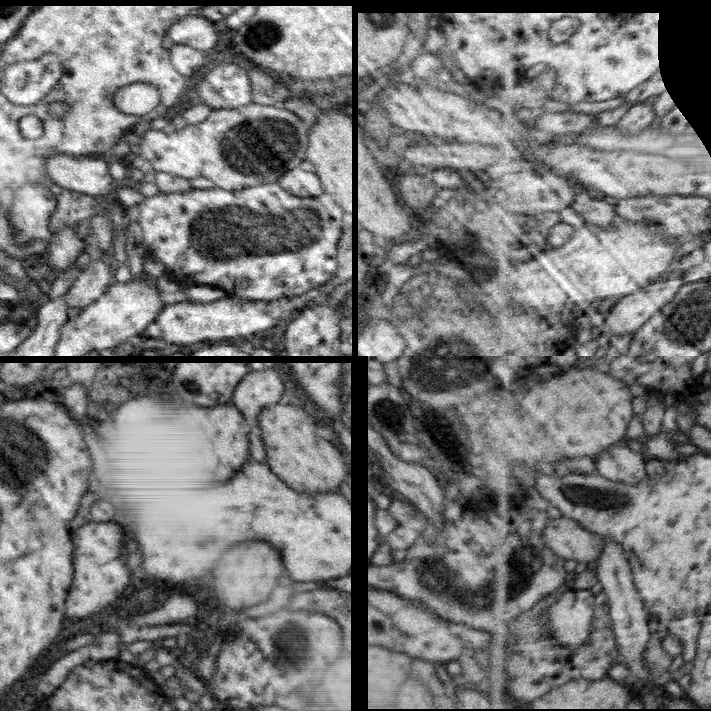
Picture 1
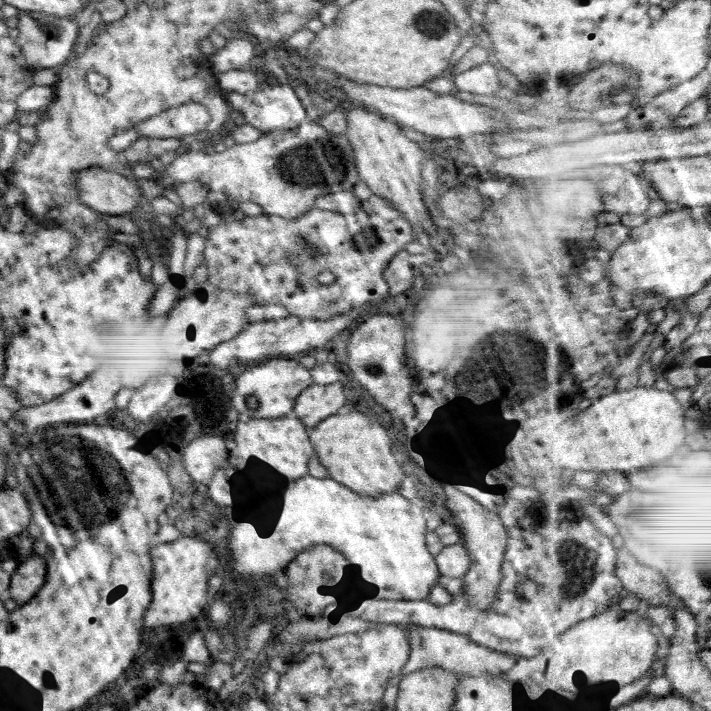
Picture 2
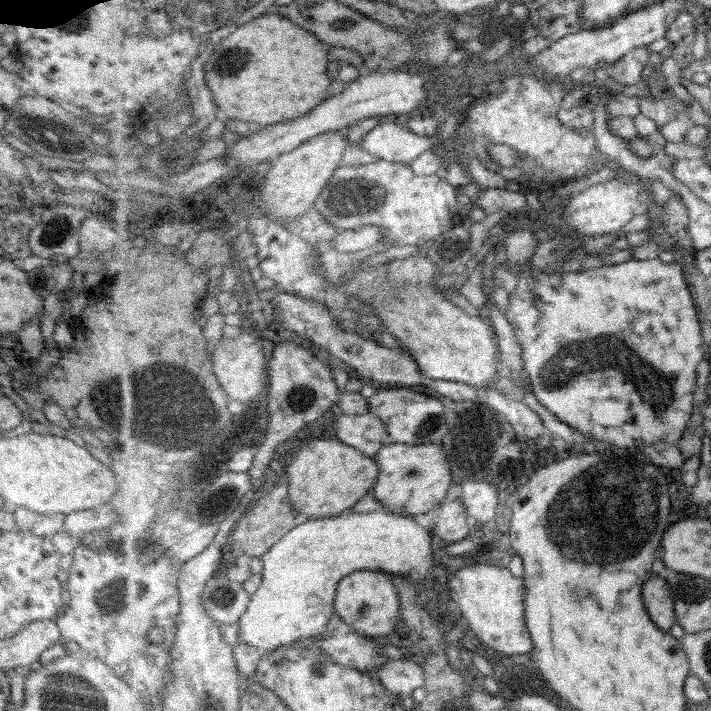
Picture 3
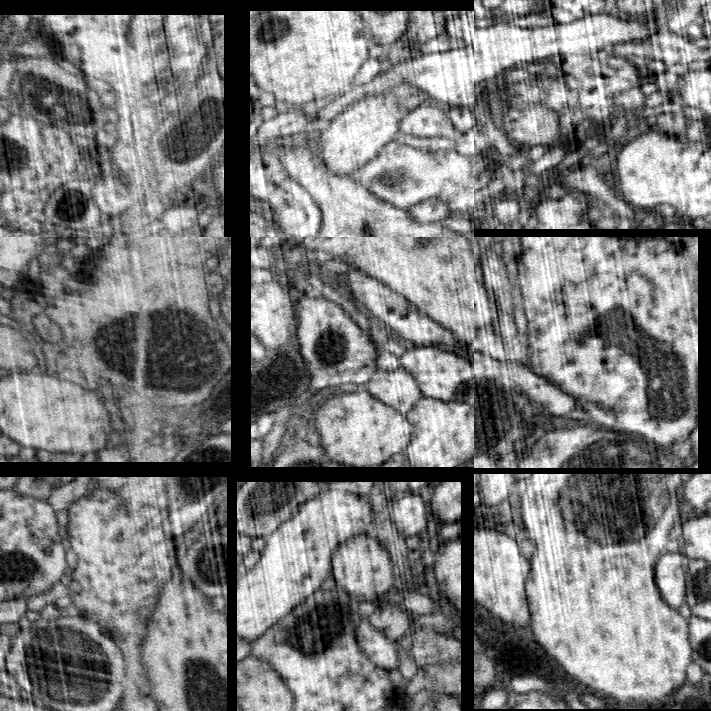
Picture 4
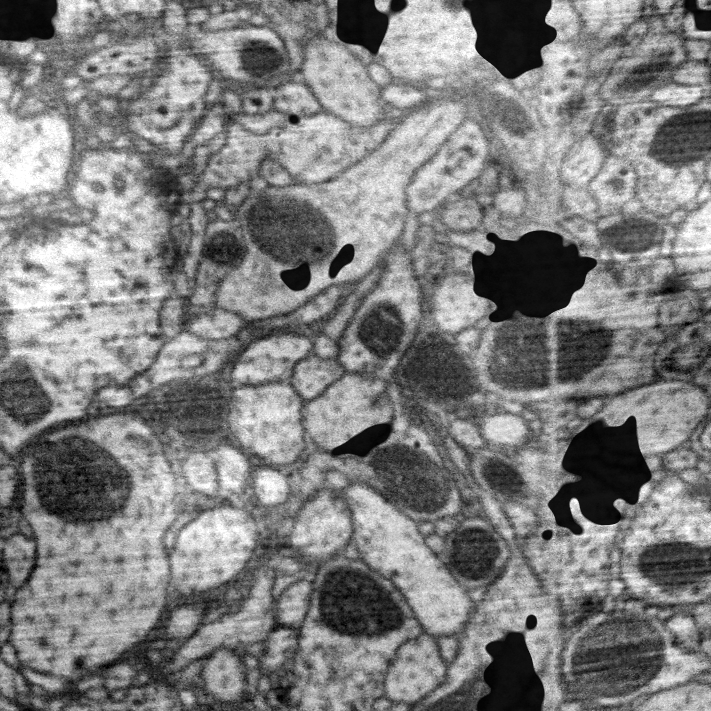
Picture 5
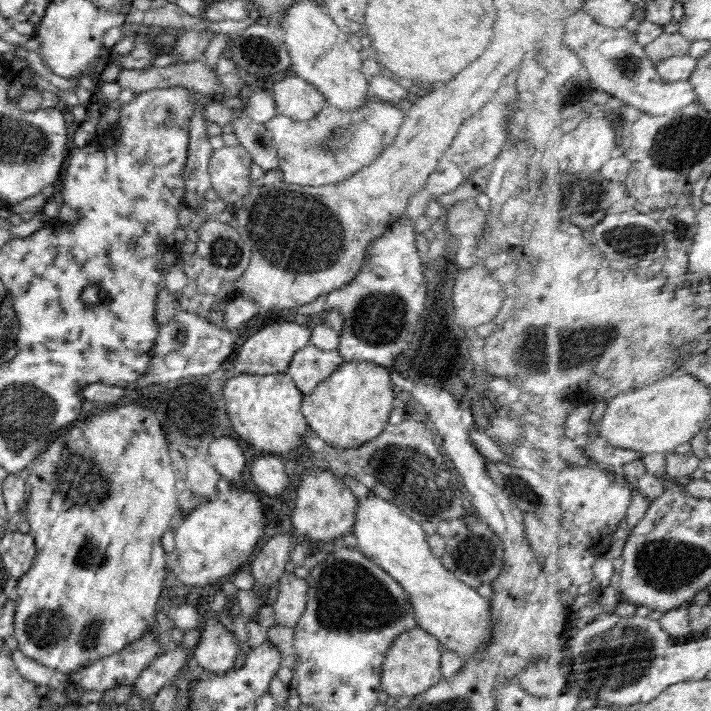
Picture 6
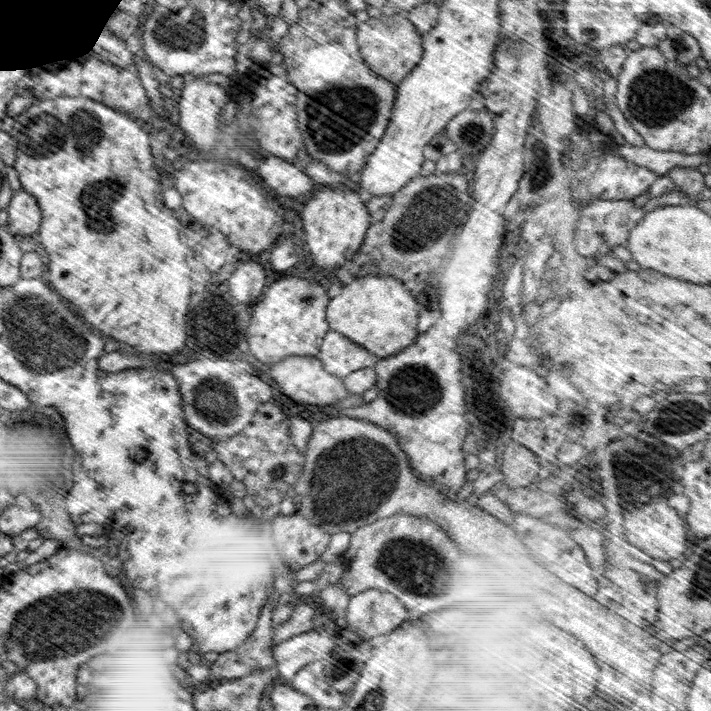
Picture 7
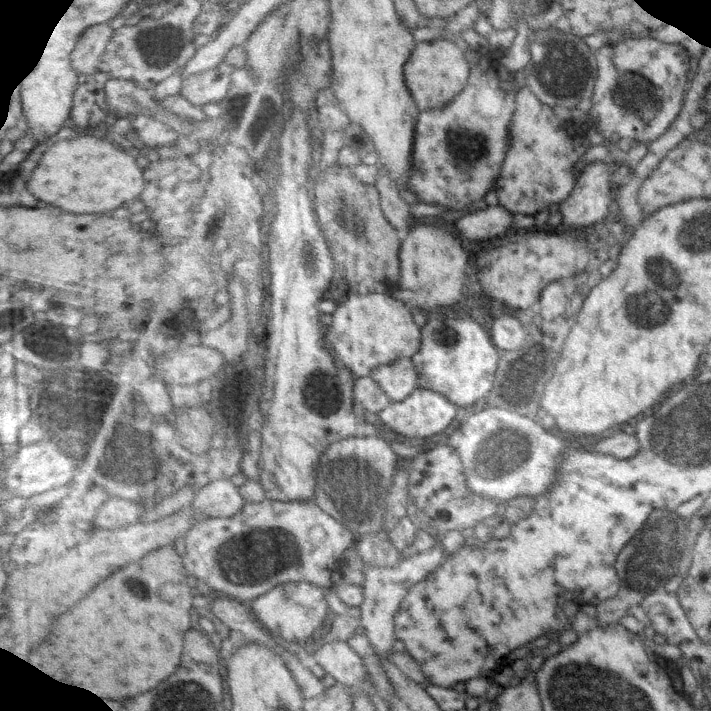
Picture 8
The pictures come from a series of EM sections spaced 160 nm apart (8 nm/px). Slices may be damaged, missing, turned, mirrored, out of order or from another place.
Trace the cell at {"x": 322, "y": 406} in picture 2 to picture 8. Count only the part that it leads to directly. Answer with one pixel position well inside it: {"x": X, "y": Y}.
{"x": 398, "y": 379}

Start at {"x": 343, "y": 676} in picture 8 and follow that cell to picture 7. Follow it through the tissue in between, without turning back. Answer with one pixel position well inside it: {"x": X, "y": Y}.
{"x": 290, "y": 655}

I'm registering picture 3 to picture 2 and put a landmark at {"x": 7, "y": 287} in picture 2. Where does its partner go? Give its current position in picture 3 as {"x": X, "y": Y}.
{"x": 669, "y": 317}

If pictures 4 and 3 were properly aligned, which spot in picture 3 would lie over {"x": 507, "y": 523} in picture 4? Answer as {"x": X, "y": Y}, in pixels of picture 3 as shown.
{"x": 494, "y": 546}

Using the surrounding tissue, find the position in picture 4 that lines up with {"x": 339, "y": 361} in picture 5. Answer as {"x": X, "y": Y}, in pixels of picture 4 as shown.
{"x": 373, "y": 364}

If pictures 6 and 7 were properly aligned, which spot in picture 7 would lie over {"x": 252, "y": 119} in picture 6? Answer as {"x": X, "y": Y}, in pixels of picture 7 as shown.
{"x": 324, "y": 601}

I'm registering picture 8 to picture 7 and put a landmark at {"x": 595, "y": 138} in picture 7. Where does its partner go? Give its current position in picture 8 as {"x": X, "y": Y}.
{"x": 210, "y": 97}

